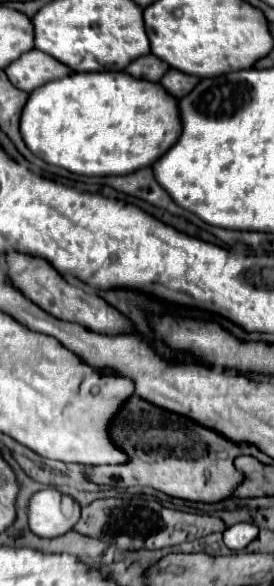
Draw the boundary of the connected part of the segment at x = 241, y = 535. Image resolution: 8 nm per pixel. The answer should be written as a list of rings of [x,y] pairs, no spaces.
[[[240,522],[240,524],[234,524],[234,526],[230,526],[230,528],[224,530],[224,544],[226,544],[230,550],[240,552],[240,550],[244,550],[256,536],[258,536],[258,526],[256,526],[256,524]]]

